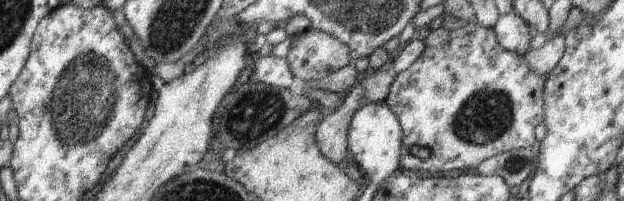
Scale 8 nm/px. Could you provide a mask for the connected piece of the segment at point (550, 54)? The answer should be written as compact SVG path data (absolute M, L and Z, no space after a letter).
M559 32L558 36L551 37L542 47L538 49L529 48L523 55L527 59L531 70L534 70L535 74L545 80L546 76L561 60L565 47L565 36Z

